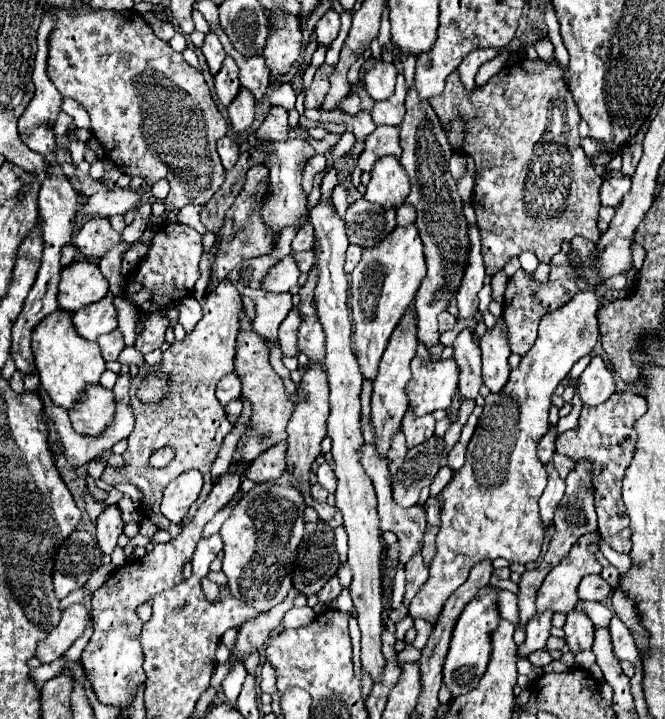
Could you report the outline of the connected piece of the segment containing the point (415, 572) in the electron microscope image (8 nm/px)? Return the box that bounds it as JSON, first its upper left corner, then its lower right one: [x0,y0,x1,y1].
[404,552,428,604]

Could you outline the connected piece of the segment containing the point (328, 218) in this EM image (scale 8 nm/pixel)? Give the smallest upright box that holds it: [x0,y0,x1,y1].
[310,202,386,680]

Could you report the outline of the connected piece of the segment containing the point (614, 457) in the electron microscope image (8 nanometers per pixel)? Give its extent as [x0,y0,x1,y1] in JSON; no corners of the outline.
[556,390,646,554]

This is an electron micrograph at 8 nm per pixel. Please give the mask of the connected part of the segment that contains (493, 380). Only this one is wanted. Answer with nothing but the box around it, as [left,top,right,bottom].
[480,316,510,392]

